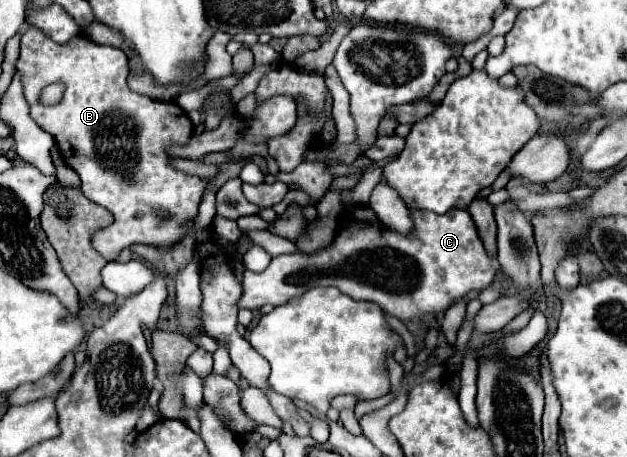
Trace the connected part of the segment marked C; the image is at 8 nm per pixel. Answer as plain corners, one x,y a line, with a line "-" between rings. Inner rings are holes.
351,207
345,211
341,219
341,227
337,231
335,241
331,247
305,255
305,253
293,253
293,255
279,255
271,261
271,265
263,273
245,271
243,273
243,295
237,303
239,309
257,309
265,303
281,305
311,287
337,287
341,293
347,293
353,299
359,301
373,301
383,311
405,319
421,319
423,315
437,315
439,311
445,311
453,299
463,297
467,291
481,291
487,285
493,283
499,263
495,257
489,257
483,249
483,243
477,235
475,223
471,215
465,209
451,209
445,215
437,215
431,211
411,211
411,217
415,221
417,233
413,237
403,237
399,233
389,231
377,221
377,215
371,207

